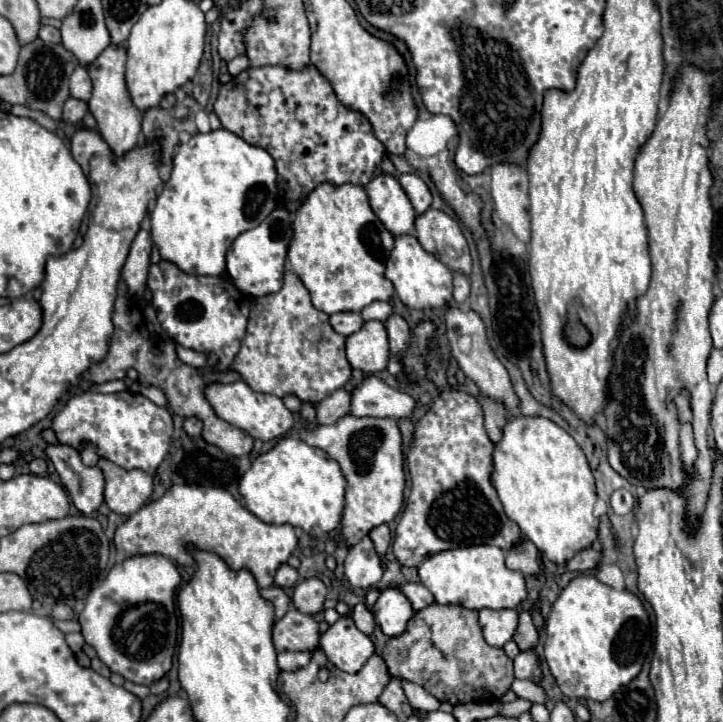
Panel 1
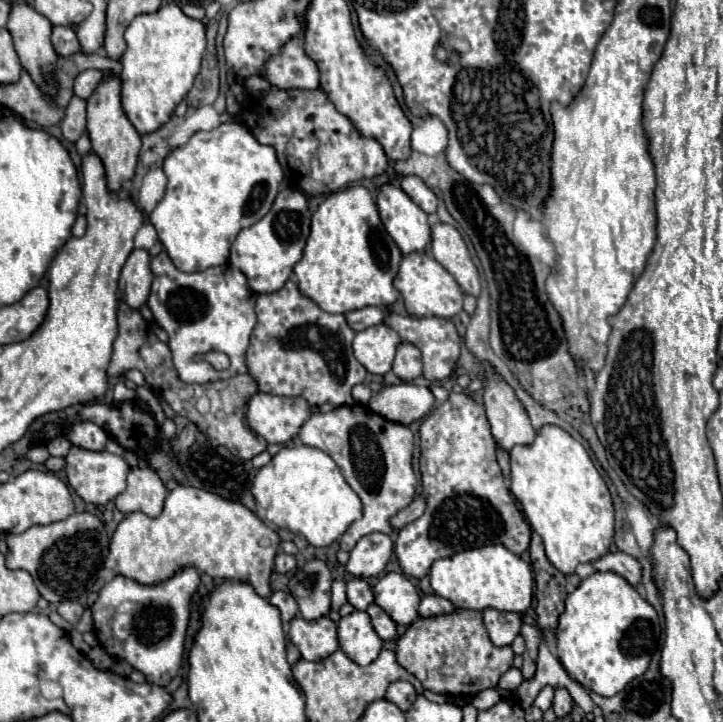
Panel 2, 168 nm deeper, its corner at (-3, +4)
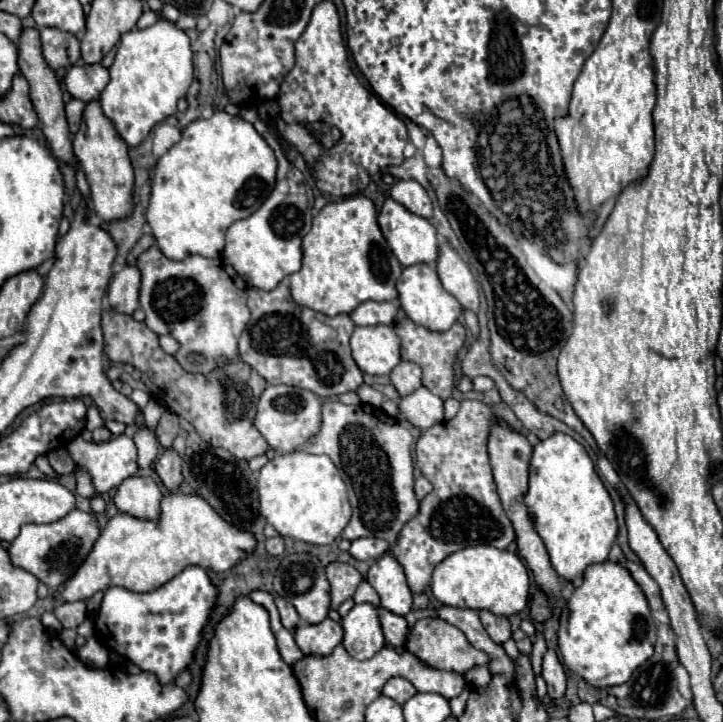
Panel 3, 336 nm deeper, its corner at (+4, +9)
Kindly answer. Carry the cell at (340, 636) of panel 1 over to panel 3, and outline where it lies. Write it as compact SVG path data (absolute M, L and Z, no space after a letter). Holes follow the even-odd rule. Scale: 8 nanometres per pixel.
M357 604L343 620L343 646L357 660L375 656L385 646L385 636L379 622L379 606Z

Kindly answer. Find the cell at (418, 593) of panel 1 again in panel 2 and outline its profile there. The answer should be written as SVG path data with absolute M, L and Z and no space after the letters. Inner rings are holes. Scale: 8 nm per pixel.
M424 595L420 601L420 607L418 607L418 613L422 617L432 617L432 615L440 615L440 613L452 613L454 609L456 607L440 595Z

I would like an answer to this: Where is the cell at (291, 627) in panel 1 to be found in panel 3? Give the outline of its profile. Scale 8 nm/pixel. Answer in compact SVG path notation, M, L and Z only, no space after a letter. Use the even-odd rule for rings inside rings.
M331 618L319 624L301 624L295 630L295 642L305 656L329 656L343 642L343 626Z

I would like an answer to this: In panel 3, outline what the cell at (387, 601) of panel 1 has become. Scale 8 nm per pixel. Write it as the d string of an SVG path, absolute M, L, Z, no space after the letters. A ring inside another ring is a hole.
M385 552L381 558L375 560L375 564L367 572L367 582L381 596L381 608L399 616L411 612L413 594L407 586L403 566L391 552Z

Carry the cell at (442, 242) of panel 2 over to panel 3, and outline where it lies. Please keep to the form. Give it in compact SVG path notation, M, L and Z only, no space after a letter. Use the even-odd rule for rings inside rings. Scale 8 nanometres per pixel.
M441 246L441 254L437 258L435 270L439 280L443 282L445 290L459 300L465 310L479 312L479 288L477 280L473 278L469 266L461 260L461 256L449 246Z

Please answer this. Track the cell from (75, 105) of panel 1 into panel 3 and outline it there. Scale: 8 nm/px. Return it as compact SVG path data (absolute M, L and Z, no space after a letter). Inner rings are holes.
M71 100L71 102L65 106L67 122L69 122L69 128L71 128L73 134L79 130L79 124L81 124L81 118L83 118L83 110L85 110L85 104L83 104L81 100Z

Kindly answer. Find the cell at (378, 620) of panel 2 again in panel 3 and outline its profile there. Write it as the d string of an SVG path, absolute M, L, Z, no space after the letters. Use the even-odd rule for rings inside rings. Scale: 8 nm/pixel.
M381 608L381 626L383 626L383 634L387 644L399 648L405 646L407 642L407 634L409 634L409 624L403 616L397 616L385 608Z

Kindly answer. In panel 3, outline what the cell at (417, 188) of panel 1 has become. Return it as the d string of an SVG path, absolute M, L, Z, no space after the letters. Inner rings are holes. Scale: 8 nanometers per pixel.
M415 180L395 182L391 188L391 198L405 206L409 212L423 218L431 218L431 200L419 182Z

